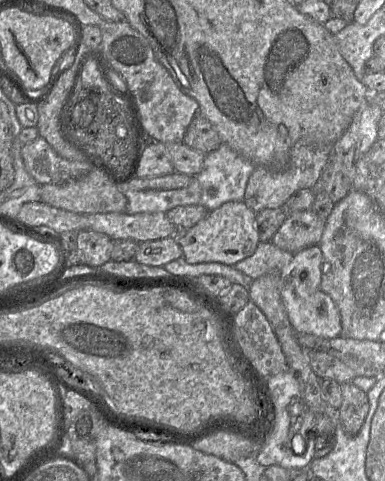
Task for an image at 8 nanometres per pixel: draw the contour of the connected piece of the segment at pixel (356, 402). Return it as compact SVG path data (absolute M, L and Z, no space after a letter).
M352 382L341 385L342 404L339 408L339 419L344 431L355 436L361 429L369 412L367 393Z

